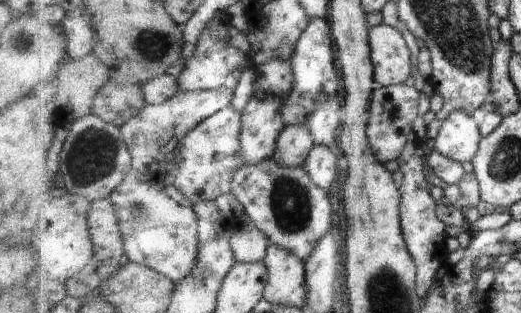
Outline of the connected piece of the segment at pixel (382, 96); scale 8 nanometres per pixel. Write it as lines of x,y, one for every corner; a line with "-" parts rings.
398,84
382,86
375,90
369,134
374,153
377,153
378,159
382,163
388,160
398,160
402,157
402,153
408,145
410,134
414,132
414,123
416,123
418,111
420,111
418,109
420,99
422,99
422,93
415,86

